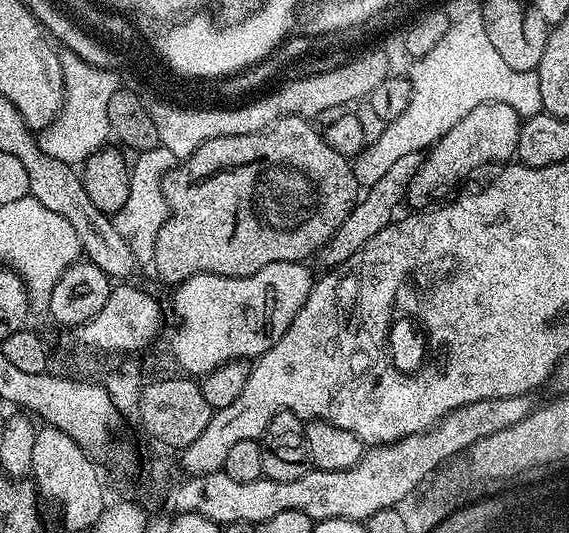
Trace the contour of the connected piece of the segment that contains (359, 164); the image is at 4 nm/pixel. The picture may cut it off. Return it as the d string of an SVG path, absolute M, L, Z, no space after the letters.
M470 18L454 23L443 38L435 42L435 46L431 46L430 53L414 59L411 65L413 69L407 72L407 79L413 84L412 102L407 106L407 110L403 110L403 114L399 114L397 120L386 123L383 134L379 134L374 144L366 144L364 150L352 161L353 173L362 189L370 188L375 182L379 182L379 178L383 178L383 174L387 174L387 170L391 170L391 165L399 158L404 158L406 154L424 153L432 148L443 134L447 134L447 130L463 122L463 118L467 118L467 114L471 114L475 106L483 106L487 102L503 102L514 108L522 118L542 115L543 94L539 90L536 71L511 70L511 66L503 62L499 50L491 46L484 19Z

